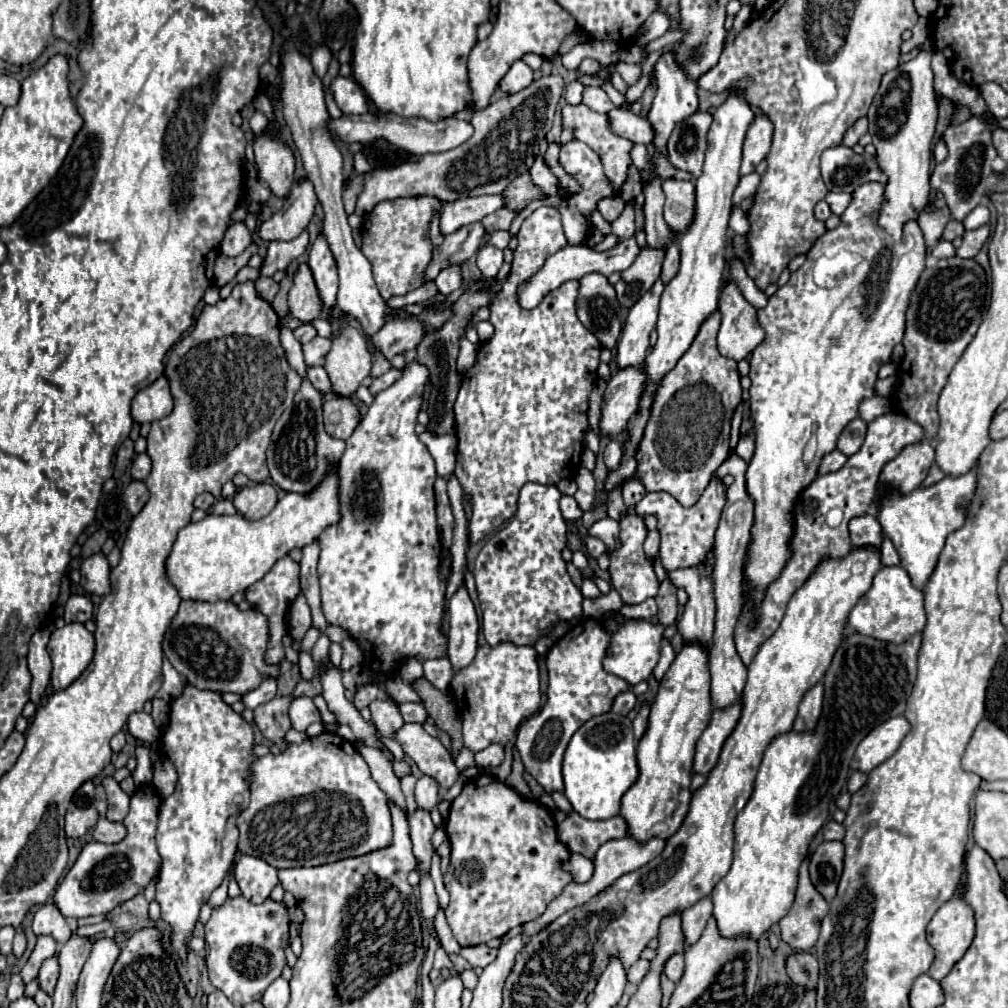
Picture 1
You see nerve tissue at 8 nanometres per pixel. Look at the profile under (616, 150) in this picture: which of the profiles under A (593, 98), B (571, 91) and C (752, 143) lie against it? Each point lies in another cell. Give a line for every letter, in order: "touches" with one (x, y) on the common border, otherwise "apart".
A: touches (593, 109)
B: touches (573, 104)
C: apart

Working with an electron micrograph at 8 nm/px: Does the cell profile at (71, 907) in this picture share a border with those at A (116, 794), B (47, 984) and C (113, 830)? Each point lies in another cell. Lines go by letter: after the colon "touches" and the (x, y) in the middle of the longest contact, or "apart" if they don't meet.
A: touches (128, 810)
B: apart
C: touches (113, 843)

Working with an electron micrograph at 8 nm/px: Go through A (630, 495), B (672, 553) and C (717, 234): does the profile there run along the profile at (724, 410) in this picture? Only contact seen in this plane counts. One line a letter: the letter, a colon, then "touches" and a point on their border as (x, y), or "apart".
A: touches (642, 483)
B: touches (677, 499)
C: touches (656, 388)

